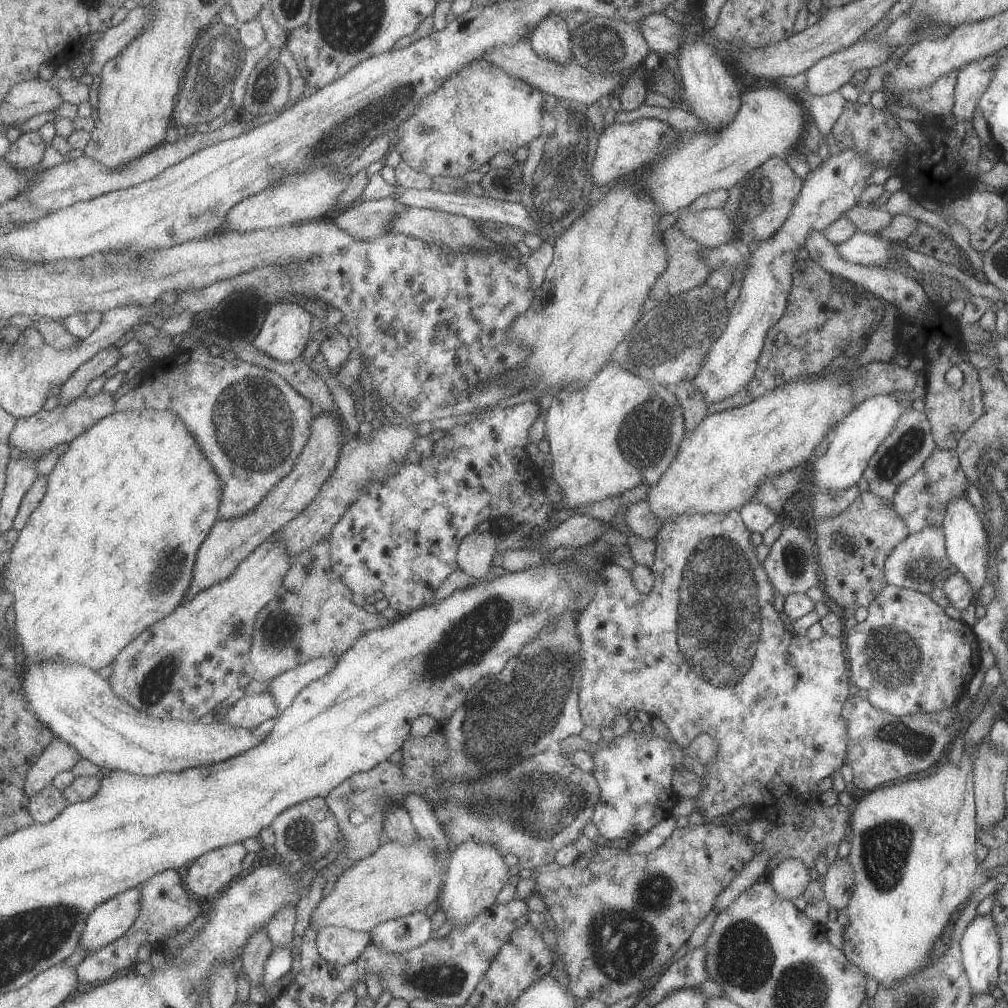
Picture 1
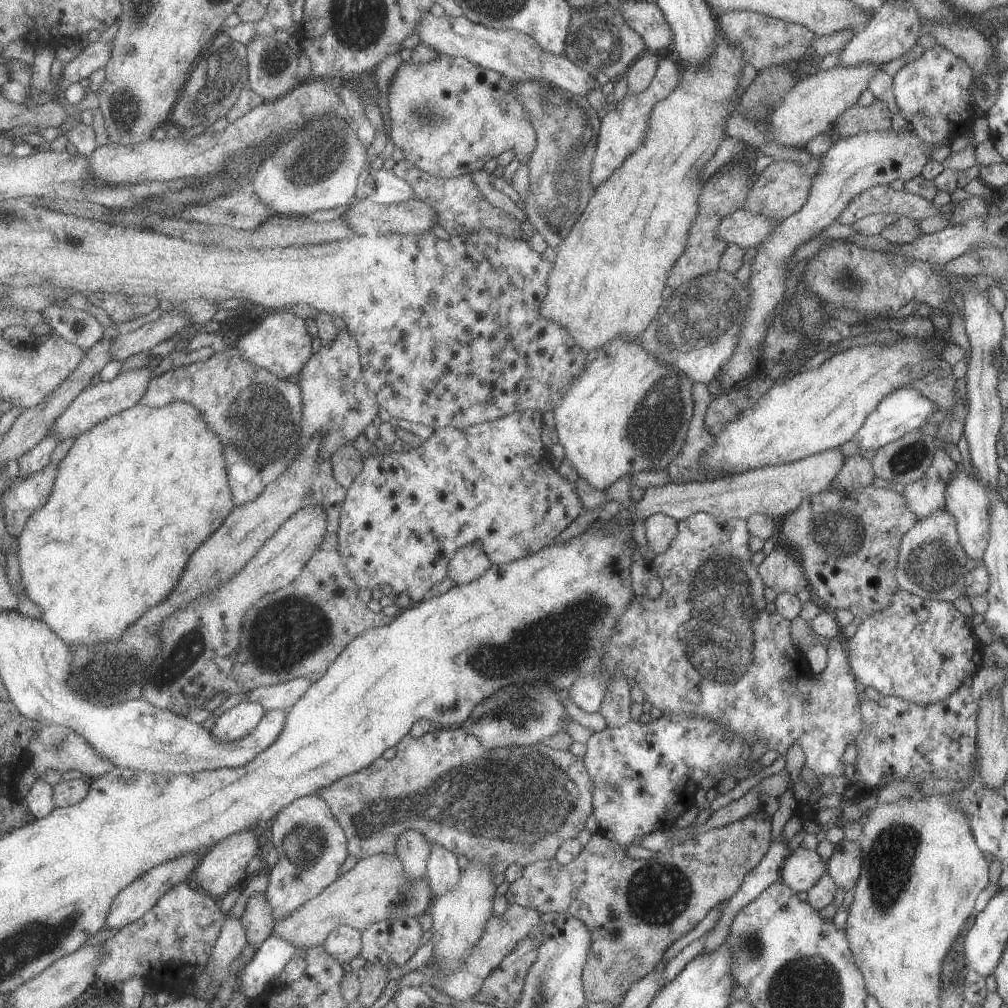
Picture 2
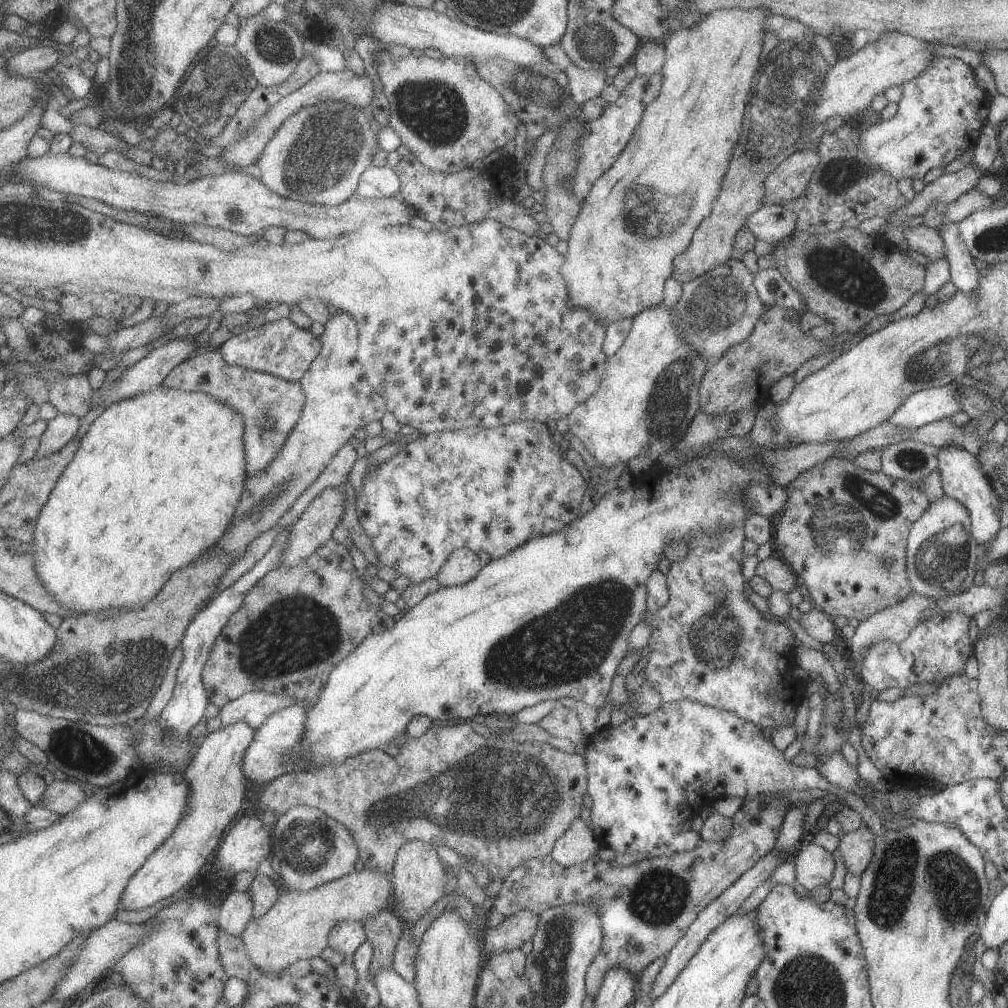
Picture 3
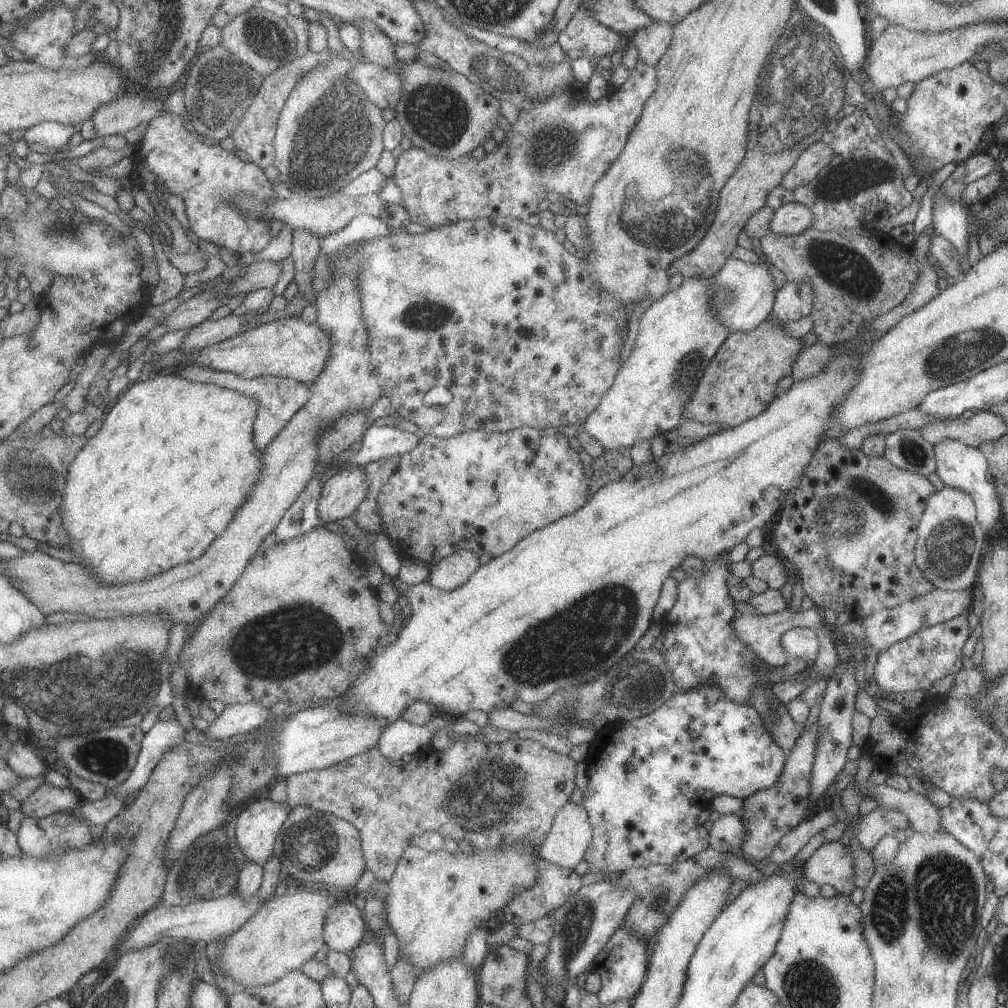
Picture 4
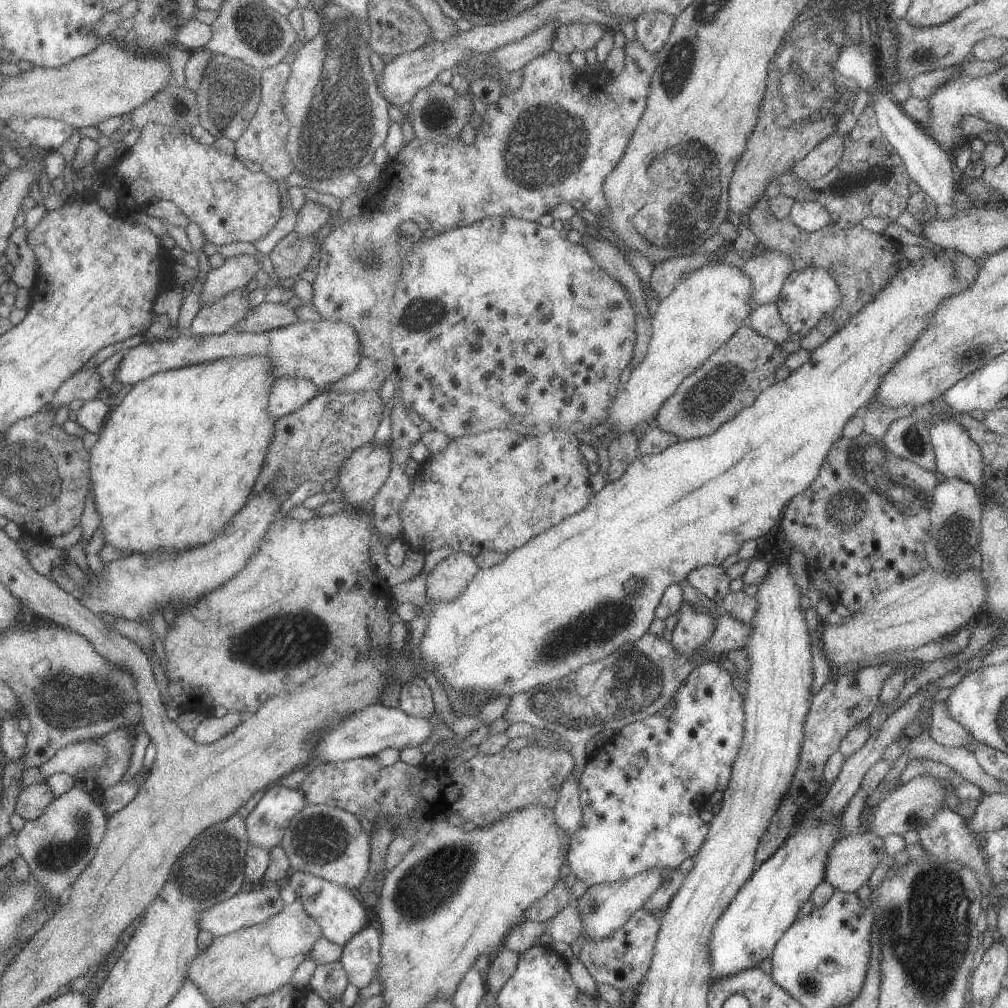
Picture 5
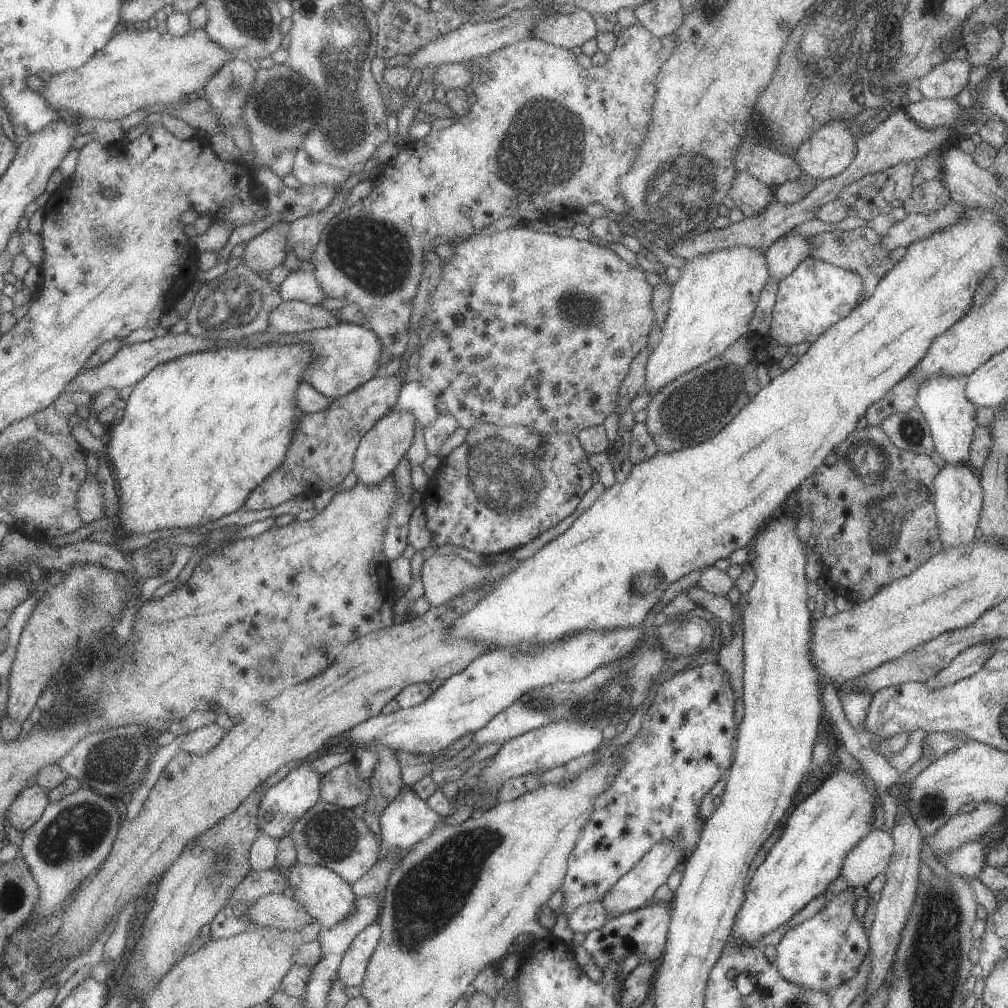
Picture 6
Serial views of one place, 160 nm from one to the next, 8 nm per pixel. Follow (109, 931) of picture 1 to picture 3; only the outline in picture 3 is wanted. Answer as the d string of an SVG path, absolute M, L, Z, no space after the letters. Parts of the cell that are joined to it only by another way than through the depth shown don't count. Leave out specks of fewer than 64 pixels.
M239 721L205 735L192 760L181 773L189 792L185 808L175 828L128 880L119 897L123 910L140 910L171 894L187 890L187 883L207 868L205 858L219 846L223 830L239 808L245 796L246 776L242 771L245 749L254 731L246 722Z

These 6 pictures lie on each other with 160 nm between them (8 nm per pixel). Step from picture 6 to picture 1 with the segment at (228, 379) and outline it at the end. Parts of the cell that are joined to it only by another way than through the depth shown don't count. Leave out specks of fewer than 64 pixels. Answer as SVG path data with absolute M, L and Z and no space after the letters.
M170 410L115 411L101 418L95 426L78 436L59 456L49 474L45 498L39 508L31 514L27 526L19 532L17 542L11 550L11 559L1 571L5 578L6 591L14 596L15 634L18 635L25 660L44 661L46 658L52 658L54 661L81 663L98 672L101 667L113 662L116 654L139 633L158 620L164 619L181 602L189 586L197 549L217 519L221 493L221 481L214 473L210 462L201 452L192 434L189 434L183 421Z

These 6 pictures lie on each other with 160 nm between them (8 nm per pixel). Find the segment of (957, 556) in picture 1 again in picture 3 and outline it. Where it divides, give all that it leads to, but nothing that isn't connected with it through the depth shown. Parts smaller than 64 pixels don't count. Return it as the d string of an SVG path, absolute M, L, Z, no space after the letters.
M947 445L938 449L936 457L942 491L945 495L957 500L958 503L961 503L968 510L971 536L979 545L984 542L991 542L1000 529L999 508L1001 508L1001 501L997 493L993 491L988 476L983 472L976 455L969 454L961 447Z

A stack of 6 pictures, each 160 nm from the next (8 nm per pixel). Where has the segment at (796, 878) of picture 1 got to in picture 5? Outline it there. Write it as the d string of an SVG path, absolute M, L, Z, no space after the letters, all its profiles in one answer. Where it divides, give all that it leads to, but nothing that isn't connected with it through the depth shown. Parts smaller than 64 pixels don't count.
M871 831L855 833L841 837L830 849L828 861L825 865L824 881L829 882L835 891L844 893L856 892L867 883L871 872L879 864L879 860L885 856L883 838Z

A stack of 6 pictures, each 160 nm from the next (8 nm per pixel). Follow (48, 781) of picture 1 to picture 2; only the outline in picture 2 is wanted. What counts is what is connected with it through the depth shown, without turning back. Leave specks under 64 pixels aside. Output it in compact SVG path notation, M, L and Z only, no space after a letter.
M40 724L37 734L33 736L30 752L32 755L32 764L21 776L21 781L18 784L20 795L25 800L29 794L29 790L33 788L33 784L39 779L43 779L46 772L49 770L57 770L65 773L68 770L76 770L82 773L83 777L90 780L93 776L103 777L107 772L111 772L114 766L109 762L109 759L103 758L82 734L77 734L75 730L67 728L67 726L57 726L57 724Z

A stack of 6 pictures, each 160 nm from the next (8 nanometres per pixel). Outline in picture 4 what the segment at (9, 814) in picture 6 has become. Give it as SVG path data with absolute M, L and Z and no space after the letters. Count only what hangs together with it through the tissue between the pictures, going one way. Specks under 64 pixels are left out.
M46 782L36 791L32 791L20 804L23 814L34 819L44 819L49 815L73 809L82 801L71 788L62 789Z

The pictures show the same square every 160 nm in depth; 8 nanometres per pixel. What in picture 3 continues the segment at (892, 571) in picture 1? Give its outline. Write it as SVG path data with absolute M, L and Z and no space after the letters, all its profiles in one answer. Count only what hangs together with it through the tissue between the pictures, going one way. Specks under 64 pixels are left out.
M945 494L928 503L926 511L910 526L906 538L906 571L912 592L938 599L967 590L973 585L973 575L976 573L978 545L970 533L968 510L961 503Z

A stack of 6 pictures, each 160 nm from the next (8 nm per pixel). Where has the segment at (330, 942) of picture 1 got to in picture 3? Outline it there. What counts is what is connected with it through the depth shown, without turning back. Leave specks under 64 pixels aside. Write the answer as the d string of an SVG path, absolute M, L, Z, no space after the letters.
M361 921L336 922L328 932L328 947L343 956L353 954L366 940Z

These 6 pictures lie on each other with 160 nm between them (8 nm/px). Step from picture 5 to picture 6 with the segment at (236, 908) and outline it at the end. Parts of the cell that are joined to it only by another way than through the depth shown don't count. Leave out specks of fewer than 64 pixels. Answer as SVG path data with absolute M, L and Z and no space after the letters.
M269 893L250 903L246 915L255 926L278 931L298 931L316 921L294 898L275 893Z

